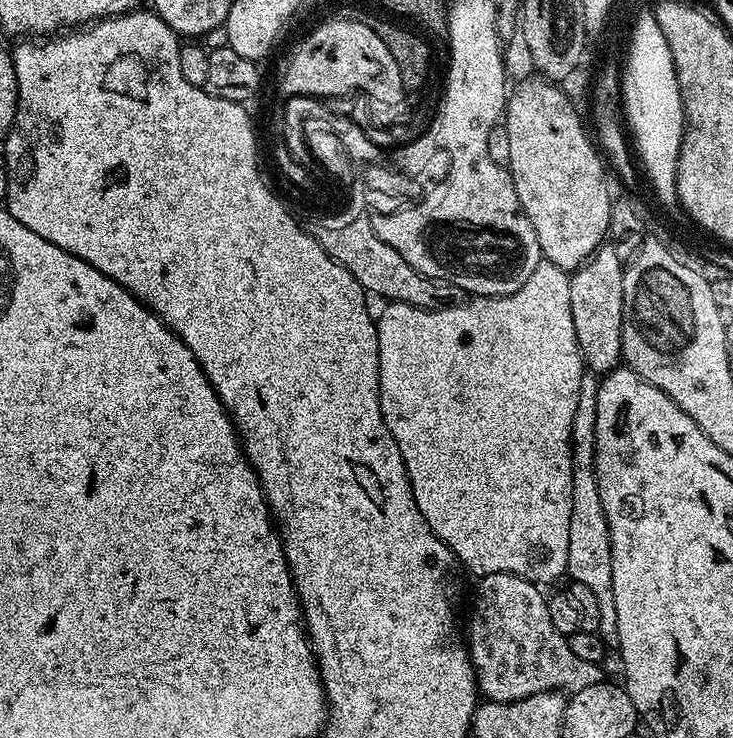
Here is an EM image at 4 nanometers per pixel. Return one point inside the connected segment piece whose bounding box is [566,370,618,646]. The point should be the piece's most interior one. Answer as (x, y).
(589, 561)

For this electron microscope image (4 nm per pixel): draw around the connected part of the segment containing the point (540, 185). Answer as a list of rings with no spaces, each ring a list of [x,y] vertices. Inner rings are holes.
[[[535,79],[522,81],[513,92],[511,89],[506,100],[506,111],[502,117],[502,125],[508,131],[506,151],[510,154],[510,162],[506,167],[512,173],[518,202],[530,218],[530,226],[534,226],[541,257],[554,262],[554,266],[559,268],[575,270],[605,243],[611,226],[614,193],[608,189],[609,173],[605,161],[589,129],[588,132],[584,129],[571,98],[560,89],[563,87],[559,83]]]

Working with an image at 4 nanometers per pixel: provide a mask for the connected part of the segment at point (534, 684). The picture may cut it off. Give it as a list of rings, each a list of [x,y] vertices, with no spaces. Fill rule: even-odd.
[[[503,572],[483,576],[478,583],[468,636],[466,632],[466,646],[476,672],[477,689],[487,701],[512,702],[551,691],[571,694],[603,681],[601,665],[576,657],[567,637],[556,630],[551,621],[547,597],[541,593],[543,591],[535,581],[512,572]]]

